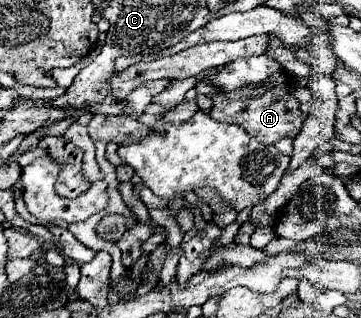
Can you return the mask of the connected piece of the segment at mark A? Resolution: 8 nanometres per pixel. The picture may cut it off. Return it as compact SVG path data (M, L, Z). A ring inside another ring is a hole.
M272 77L272 79L268 79L268 83L272 83L274 89L264 93L262 97L250 99L250 101L228 101L220 93L214 95L214 109L212 109L210 117L216 121L224 121L224 123L236 123L244 131L248 131L248 135L260 139L262 143L274 145L276 141L280 141L284 137L294 139L300 133L306 117L300 111L298 99L294 95L290 95L290 91L284 89L286 85L290 85L290 77Z

